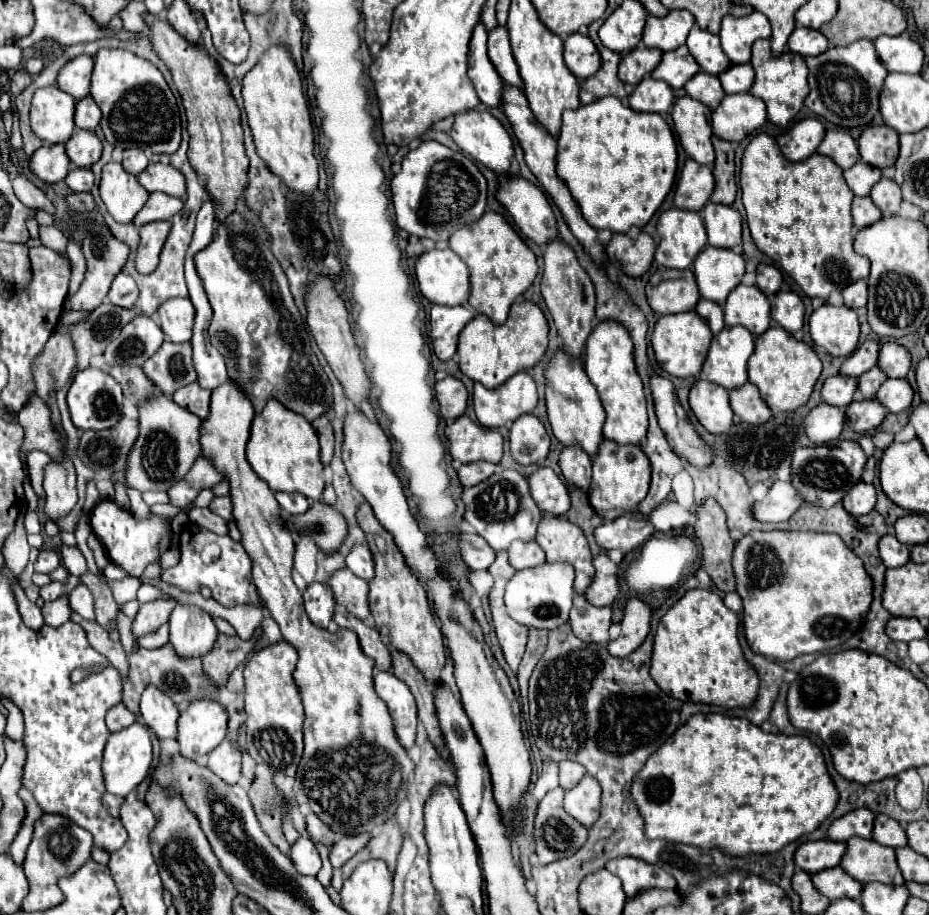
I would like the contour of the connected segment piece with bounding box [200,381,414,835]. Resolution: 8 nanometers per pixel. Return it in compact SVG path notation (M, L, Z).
M226 381L224 387L212 391L210 415L200 425L200 445L202 457L210 459L230 483L232 515L242 533L240 543L252 559L252 579L262 603L280 625L284 639L298 649L294 679L306 709L306 747L296 771L296 801L308 805L334 833L372 833L396 813L396 807L406 797L414 763L394 733L384 701L374 691L374 663L362 655L356 633L348 629L328 633L312 625L304 613L302 593L292 581L294 537L284 527L274 491L260 481L246 461L244 447L252 419L252 403L244 399L244 393L232 381Z

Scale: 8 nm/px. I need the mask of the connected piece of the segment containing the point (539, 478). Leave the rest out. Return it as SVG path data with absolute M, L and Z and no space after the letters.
M540 467L528 477L530 493L544 513L562 517L570 509L570 491L550 467Z

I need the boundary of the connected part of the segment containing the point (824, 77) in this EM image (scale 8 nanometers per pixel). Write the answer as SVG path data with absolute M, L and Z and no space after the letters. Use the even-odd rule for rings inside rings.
M854 41L846 47L830 47L824 55L816 55L816 59L806 59L810 69L808 85L810 95L806 97L806 107L826 121L842 127L866 127L872 123L878 113L878 95L886 77L886 69L880 63L872 41Z

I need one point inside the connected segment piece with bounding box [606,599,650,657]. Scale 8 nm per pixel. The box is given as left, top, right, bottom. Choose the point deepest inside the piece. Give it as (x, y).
(636, 623)

